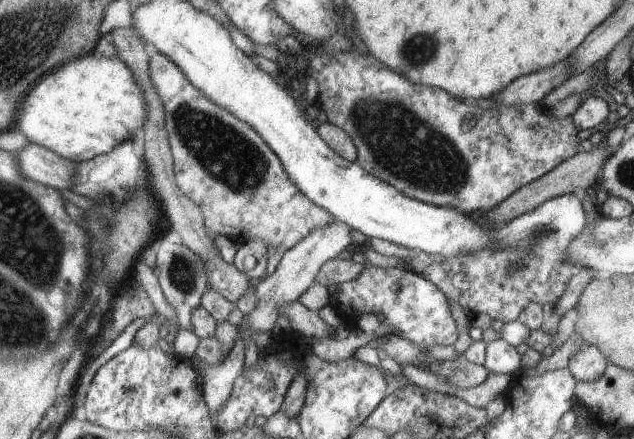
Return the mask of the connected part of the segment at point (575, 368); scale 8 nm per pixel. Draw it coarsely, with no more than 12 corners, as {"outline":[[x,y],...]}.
{"outline":[[586,343],[569,357],[577,381],[593,382],[609,364]]}

